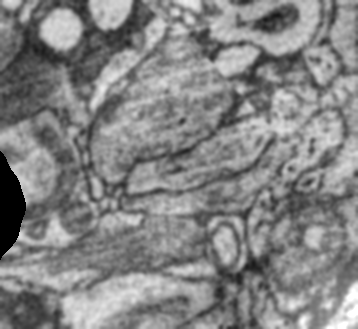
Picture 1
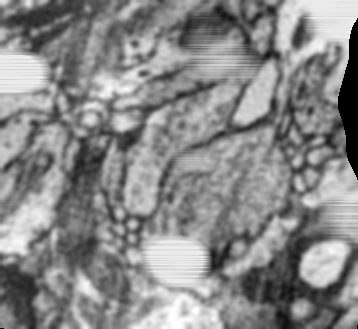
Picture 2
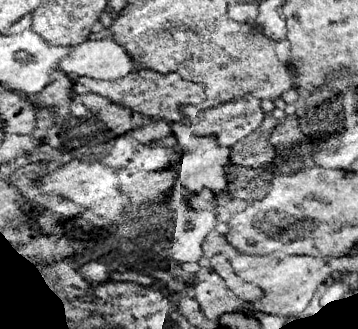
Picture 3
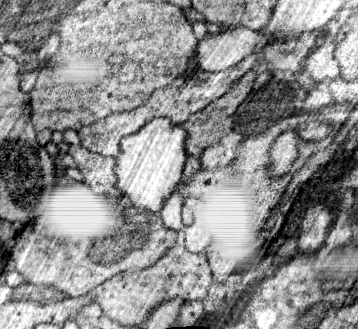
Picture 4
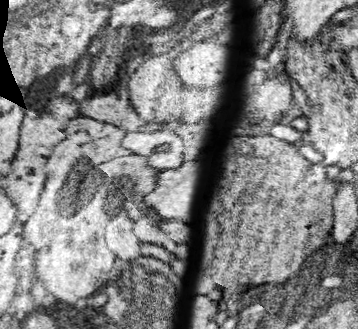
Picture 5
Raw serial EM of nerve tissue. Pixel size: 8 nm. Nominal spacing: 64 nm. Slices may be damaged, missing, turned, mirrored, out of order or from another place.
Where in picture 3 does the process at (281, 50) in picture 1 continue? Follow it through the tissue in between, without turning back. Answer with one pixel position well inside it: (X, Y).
(23, 63)

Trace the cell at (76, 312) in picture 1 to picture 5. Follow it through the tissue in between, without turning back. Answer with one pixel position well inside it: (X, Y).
(69, 227)

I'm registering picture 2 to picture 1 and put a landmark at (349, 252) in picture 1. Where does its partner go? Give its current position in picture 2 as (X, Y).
(77, 9)

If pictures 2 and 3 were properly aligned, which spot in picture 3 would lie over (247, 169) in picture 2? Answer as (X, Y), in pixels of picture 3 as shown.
(170, 22)

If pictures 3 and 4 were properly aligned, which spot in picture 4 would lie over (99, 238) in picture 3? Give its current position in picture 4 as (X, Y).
(289, 205)

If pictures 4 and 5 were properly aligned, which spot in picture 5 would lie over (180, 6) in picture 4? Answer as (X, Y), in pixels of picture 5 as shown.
(314, 161)

